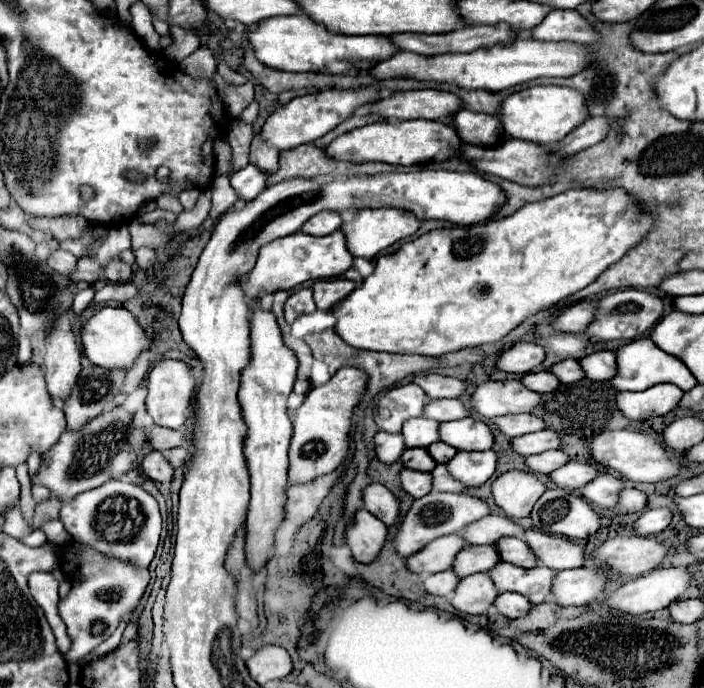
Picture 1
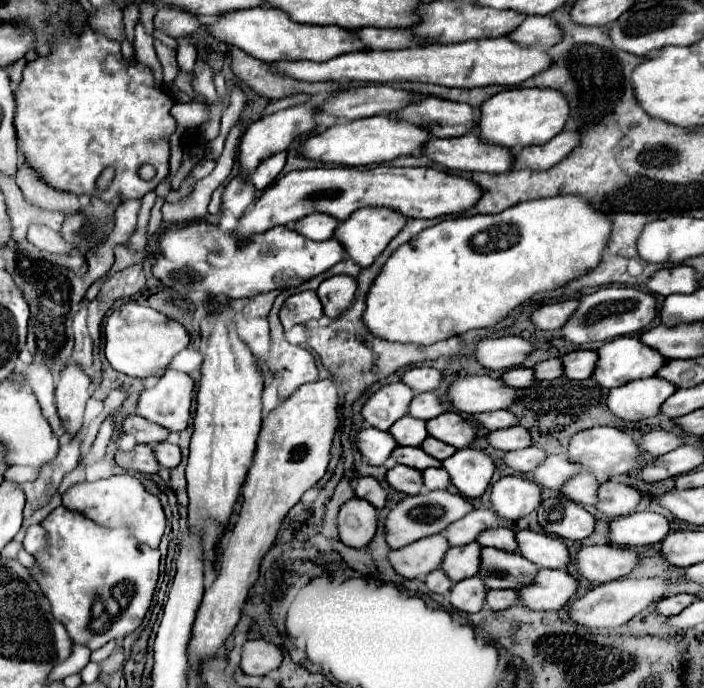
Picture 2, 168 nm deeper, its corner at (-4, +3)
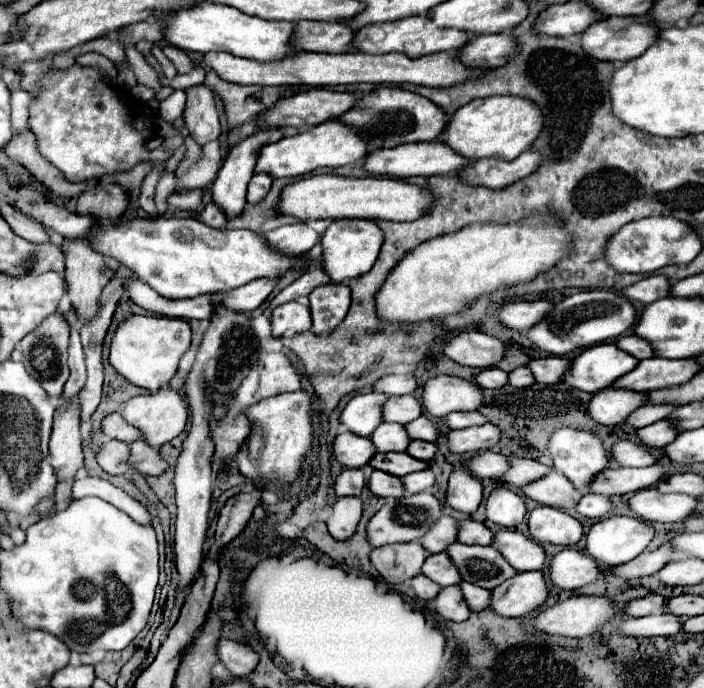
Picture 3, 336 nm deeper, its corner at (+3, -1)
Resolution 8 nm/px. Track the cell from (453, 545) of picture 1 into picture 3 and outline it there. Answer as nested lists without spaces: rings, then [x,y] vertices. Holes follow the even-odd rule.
[[[419,542],[387,544],[381,548],[373,548],[371,564],[389,584],[401,584],[421,574],[421,566],[427,556],[427,550],[423,550]]]

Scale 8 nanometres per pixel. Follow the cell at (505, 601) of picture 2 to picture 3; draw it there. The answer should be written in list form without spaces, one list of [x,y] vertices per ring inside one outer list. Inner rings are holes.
[[[461,582],[459,584],[461,592],[463,592],[463,598],[467,602],[467,606],[473,610],[473,612],[479,612],[479,610],[485,610],[489,606],[489,600],[491,600],[491,592],[489,590],[483,590],[479,586],[471,586],[471,582]]]

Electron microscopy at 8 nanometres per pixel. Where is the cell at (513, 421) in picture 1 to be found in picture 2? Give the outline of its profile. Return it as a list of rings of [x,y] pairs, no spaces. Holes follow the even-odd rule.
[[[496,410],[496,412],[482,412],[474,416],[482,426],[486,426],[488,430],[502,430],[506,426],[516,426],[518,424],[518,416],[512,414],[510,410]]]

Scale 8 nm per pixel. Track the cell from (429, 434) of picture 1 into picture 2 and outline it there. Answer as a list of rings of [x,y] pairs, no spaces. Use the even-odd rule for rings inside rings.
[[[404,416],[398,422],[394,422],[394,426],[388,432],[396,438],[400,446],[420,446],[428,438],[426,422],[410,416]]]

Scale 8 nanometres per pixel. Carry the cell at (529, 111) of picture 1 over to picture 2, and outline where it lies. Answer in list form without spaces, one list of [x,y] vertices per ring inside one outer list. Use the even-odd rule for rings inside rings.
[[[514,88],[502,90],[488,98],[480,108],[480,120],[476,132],[490,144],[502,144],[508,148],[526,148],[534,144],[546,144],[550,138],[562,132],[570,114],[570,104],[564,94],[550,88]]]

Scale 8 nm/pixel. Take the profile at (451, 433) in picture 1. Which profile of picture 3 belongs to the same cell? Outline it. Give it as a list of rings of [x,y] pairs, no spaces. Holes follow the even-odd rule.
[[[419,416],[415,422],[409,422],[405,426],[407,430],[407,436],[411,440],[427,440],[427,442],[435,442],[437,438],[437,424],[431,422],[429,418],[425,416]]]

